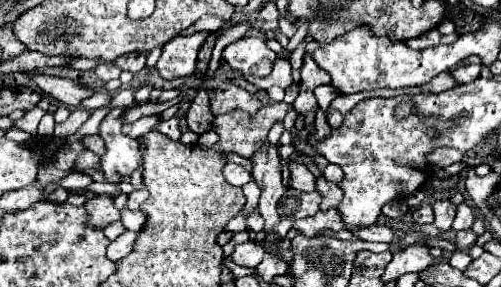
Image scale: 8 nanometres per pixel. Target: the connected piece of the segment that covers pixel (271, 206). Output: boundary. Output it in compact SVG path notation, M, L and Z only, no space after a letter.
M269 140L263 142L263 146L253 154L251 158L253 164L253 180L261 188L261 198L259 198L259 212L265 218L265 230L269 232L277 222L277 202L285 194L285 184L283 184L283 166L277 156L277 146L269 144Z

